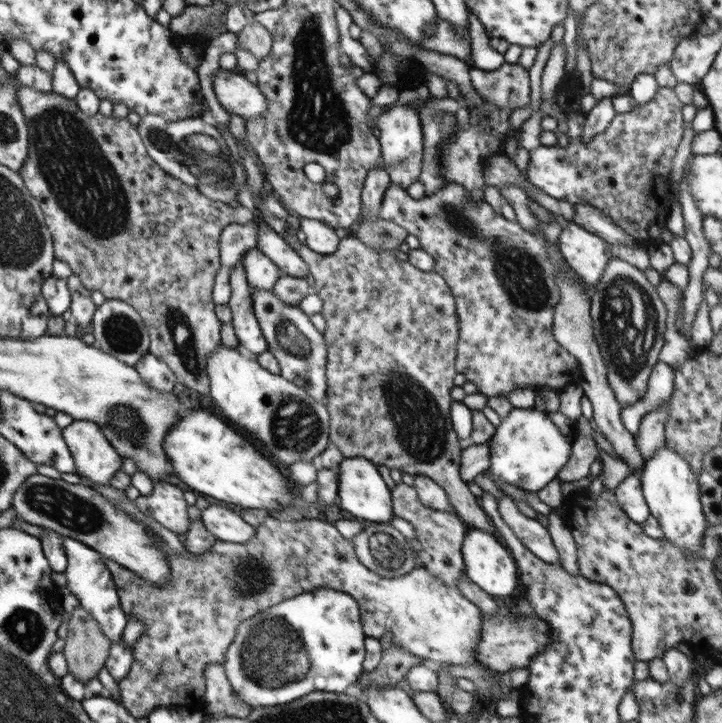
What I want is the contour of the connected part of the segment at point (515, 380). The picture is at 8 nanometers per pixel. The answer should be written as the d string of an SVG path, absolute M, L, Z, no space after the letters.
M459 184L444 185L434 194L414 200L407 189L388 185L380 205L381 218L403 226L415 235L421 248L435 258L437 272L451 288L455 298L458 320L455 368L464 374L481 394L488 397L508 396L517 388L563 390L570 384L580 385L580 362L568 353L552 334L553 314L561 296L555 274L559 272L557 257L549 254L549 244L557 246L562 226L568 223L562 216L554 215L549 222L540 221L543 237L525 229L518 221L506 220L501 213L485 201L477 201Z

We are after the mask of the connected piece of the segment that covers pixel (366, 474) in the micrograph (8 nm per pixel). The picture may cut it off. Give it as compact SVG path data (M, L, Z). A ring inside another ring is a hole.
M346 458L340 464L338 472L338 492L340 504L343 510L359 520L369 521L372 523L388 523L395 515L393 513L393 504L391 490L388 484L380 476L377 467L367 458Z

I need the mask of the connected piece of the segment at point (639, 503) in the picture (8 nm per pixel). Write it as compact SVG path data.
M630 475L614 490L615 497L628 518L643 523L651 514L645 501L640 477Z

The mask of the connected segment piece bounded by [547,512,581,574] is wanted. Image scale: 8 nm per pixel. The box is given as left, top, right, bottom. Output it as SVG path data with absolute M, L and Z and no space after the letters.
M558 512L548 514L548 519L547 529L559 552L559 564L571 574L581 574L577 561L577 546L570 529L564 524Z

